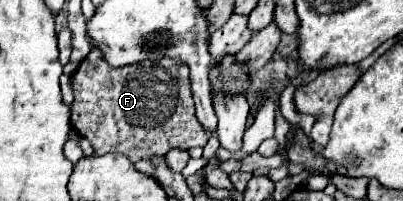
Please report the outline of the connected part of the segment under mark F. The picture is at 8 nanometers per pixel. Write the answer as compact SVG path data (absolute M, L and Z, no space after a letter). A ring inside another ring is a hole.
M91 48L87 58L71 74L75 92L71 126L91 142L95 154L119 152L131 162L137 162L139 158L149 160L155 154L165 156L171 148L203 148L213 132L203 132L195 120L189 74L169 74L179 72L179 66L185 70L185 64L175 64L171 70L171 64L167 62L165 68L161 68L165 74L139 74L139 64L111 68L103 60L103 52Z

